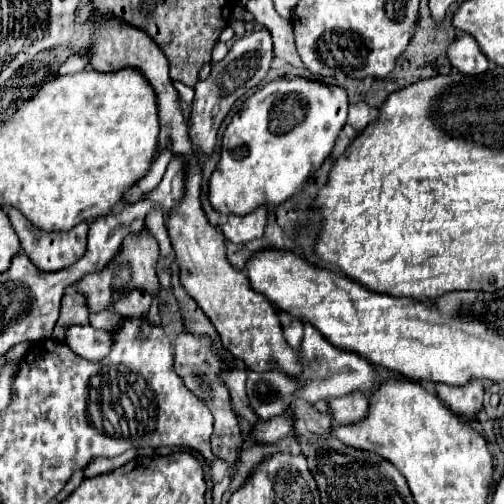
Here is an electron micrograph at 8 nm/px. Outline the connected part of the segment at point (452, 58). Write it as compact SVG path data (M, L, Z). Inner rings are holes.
M459 34L447 48L447 58L463 74L483 74L489 66L489 60L485 54L479 50L477 42L469 34Z

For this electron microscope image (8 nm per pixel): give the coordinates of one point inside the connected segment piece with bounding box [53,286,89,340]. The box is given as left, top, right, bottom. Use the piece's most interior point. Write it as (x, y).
(74, 310)

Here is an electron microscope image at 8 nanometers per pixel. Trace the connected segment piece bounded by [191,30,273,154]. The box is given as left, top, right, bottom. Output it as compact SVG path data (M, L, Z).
M255 30L255 32L239 38L231 46L229 54L221 62L213 64L209 78L195 86L195 100L191 104L191 140L193 140L197 152L201 152L201 154L213 152L217 128L221 126L223 118L227 116L229 108L235 104L237 98L241 98L247 90L255 88L257 82L261 82L265 78L265 74L269 72L271 60L273 60L273 50L271 50L269 30L261 30L261 32Z

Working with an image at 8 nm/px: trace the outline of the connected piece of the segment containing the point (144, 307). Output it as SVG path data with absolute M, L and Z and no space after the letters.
M133 290L127 296L121 296L121 300L111 304L111 310L121 314L121 316L133 316L133 318L143 318L149 312L151 306L151 296L145 290Z

